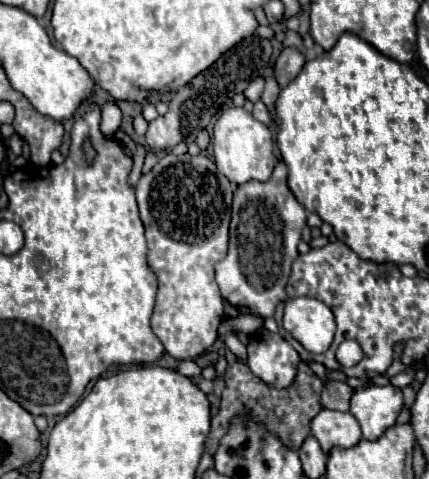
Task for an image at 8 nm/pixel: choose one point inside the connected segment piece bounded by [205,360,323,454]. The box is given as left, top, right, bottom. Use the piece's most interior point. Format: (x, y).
(287, 411)

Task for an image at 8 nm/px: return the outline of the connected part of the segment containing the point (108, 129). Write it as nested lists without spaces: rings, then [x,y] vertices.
[[[105,104],[103,112],[101,112],[101,124],[99,124],[103,136],[113,138],[119,124],[121,124],[121,110],[117,108],[117,104]]]

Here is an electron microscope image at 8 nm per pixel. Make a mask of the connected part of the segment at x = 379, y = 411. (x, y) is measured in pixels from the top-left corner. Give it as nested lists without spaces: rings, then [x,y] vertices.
[[[367,386],[355,390],[349,412],[357,418],[363,438],[377,440],[395,420],[403,408],[403,392],[397,386]]]

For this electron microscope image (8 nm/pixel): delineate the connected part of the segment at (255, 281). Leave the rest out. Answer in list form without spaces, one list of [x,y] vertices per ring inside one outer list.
[[[283,160],[275,164],[275,170],[269,180],[249,180],[247,184],[239,184],[233,194],[233,218],[229,228],[229,252],[227,256],[215,264],[215,280],[219,284],[221,296],[225,300],[227,316],[239,316],[243,312],[251,312],[255,316],[267,318],[273,316],[275,306],[287,298],[285,286],[291,272],[291,264],[297,256],[297,244],[301,240],[301,230],[305,226],[307,212],[295,200],[291,190],[287,188],[287,166]]]

